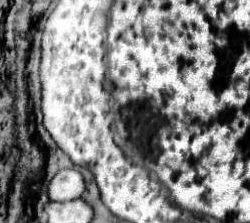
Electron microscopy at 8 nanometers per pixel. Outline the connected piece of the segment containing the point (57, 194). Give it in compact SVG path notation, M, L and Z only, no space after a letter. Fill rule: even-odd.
M61 170L49 182L49 198L53 202L69 202L73 198L81 198L85 192L85 180L77 170Z

